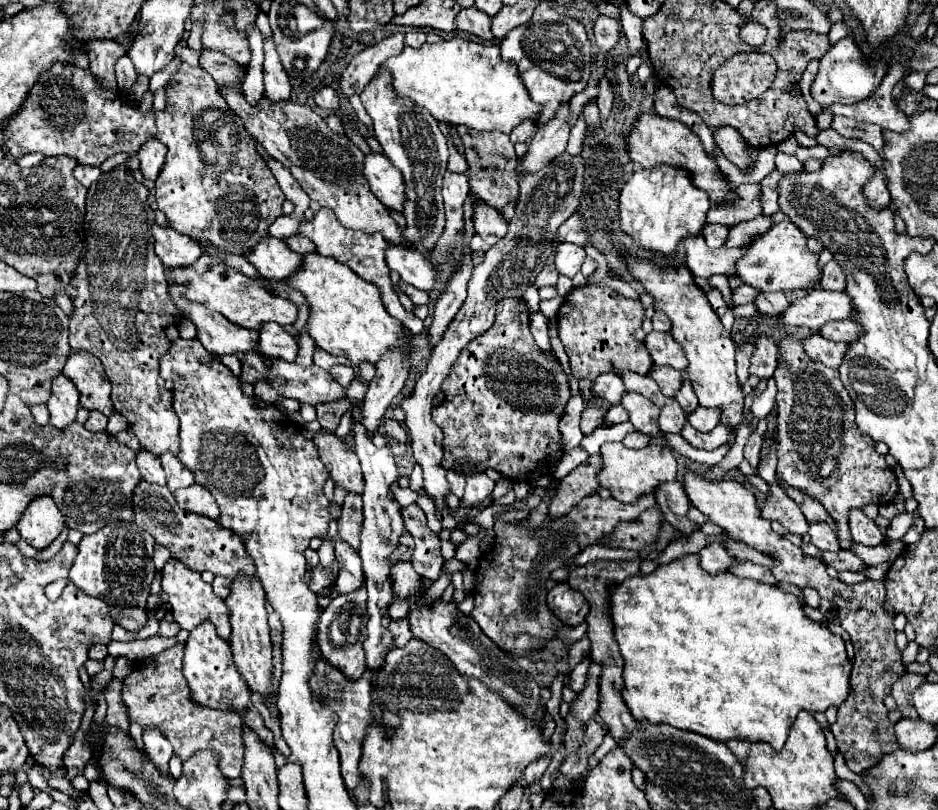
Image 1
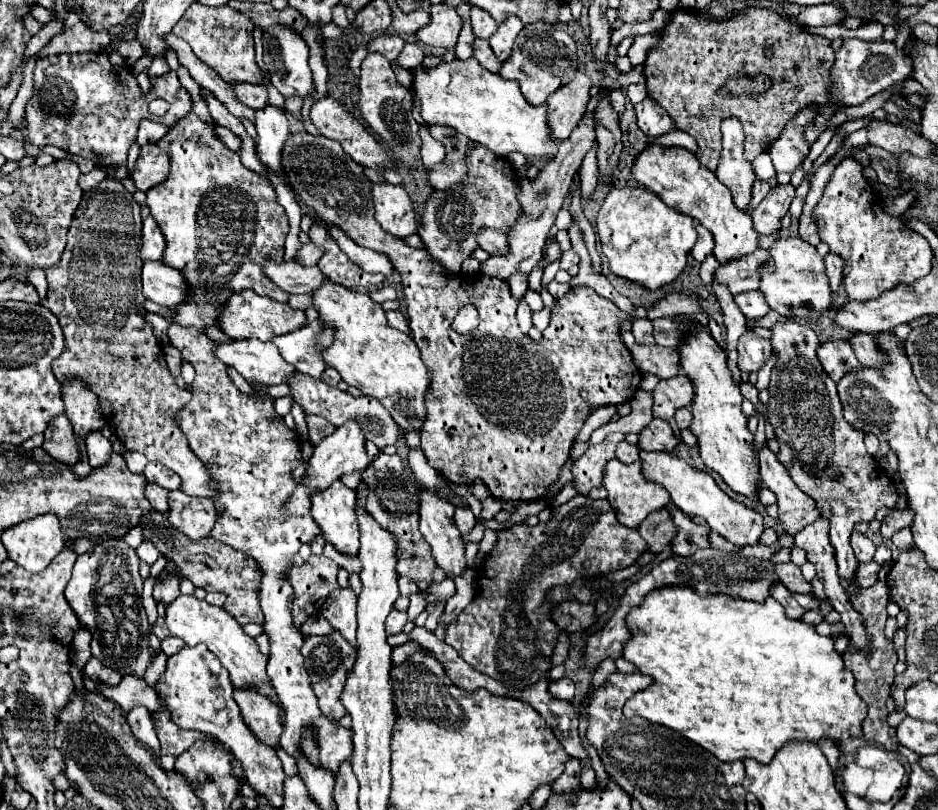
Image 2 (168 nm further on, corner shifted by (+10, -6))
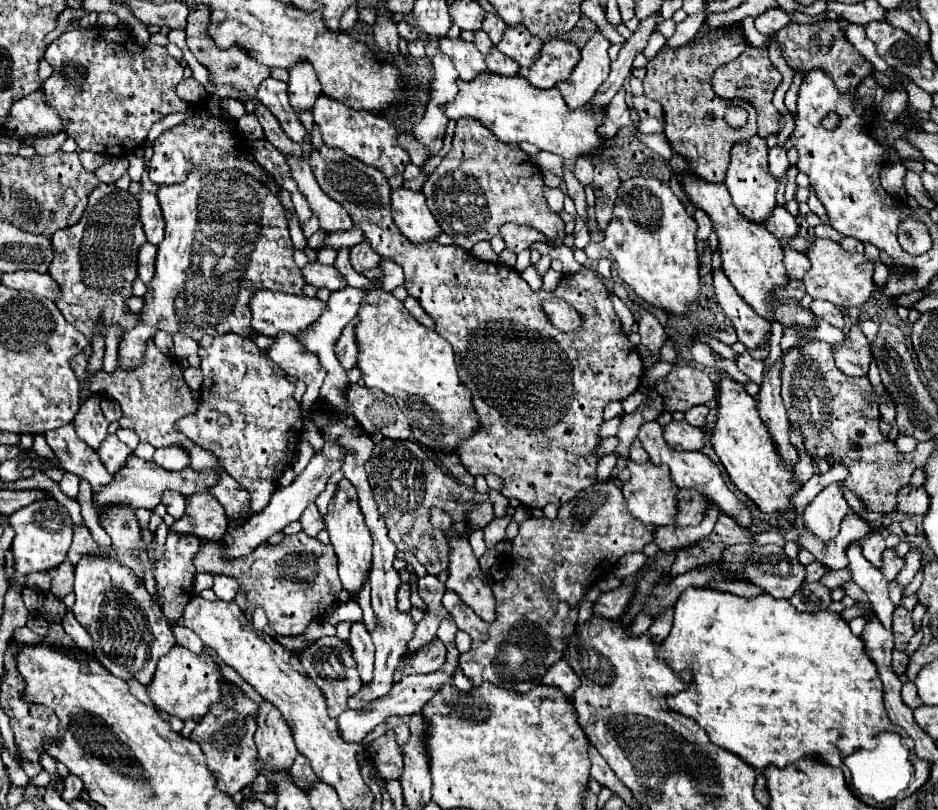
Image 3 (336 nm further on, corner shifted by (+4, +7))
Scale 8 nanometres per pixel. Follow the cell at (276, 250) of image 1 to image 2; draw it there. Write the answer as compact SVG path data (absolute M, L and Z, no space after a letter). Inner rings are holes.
M265 258L263 272L273 284L289 294L311 294L325 278L317 266L305 268L293 260L277 262L273 258Z

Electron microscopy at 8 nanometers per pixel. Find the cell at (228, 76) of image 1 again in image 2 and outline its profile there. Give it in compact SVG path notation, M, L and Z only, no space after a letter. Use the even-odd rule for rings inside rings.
M231 82L231 88L237 96L237 100L253 110L267 104L267 90L261 84L249 84L249 82Z

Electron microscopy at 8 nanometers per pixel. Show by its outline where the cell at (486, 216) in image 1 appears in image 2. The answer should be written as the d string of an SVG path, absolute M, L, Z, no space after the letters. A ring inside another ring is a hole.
M481 228L481 232L477 232L477 244L489 254L507 254L505 234L495 232L493 228Z

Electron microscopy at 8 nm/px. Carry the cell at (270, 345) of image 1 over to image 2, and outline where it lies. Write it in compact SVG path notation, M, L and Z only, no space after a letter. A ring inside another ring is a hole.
M315 320L309 326L293 332L293 334L285 334L281 338L271 340L279 348L285 362L289 362L299 372L309 374L313 378L321 378L321 374L327 366L319 354L319 348L329 346L329 342L333 340L333 334L319 336L317 330L321 330L321 326L317 326L317 320Z

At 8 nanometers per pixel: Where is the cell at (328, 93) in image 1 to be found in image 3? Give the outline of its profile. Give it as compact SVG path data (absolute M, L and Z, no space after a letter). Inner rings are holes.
M321 95L317 99L317 103L315 103L313 117L315 117L315 125L321 131L323 143L327 147L331 147L331 149L337 147L337 149L345 151L349 157L355 157L361 163L379 169L385 175L385 179L389 179L393 175L401 175L405 165L409 163L407 153L397 145L397 131L395 131L395 127L387 119L383 119L379 115L367 113L367 111L347 109L343 103L329 101L327 97Z

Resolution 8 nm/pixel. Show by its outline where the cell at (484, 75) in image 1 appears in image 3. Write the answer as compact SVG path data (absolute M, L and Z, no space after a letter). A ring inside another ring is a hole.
M481 73L471 83L459 81L459 93L451 103L447 103L445 113L453 121L459 117L475 117L503 143L527 141L565 159L579 159L583 155L601 157L613 147L613 141L599 133L599 127L605 119L605 109L593 111L591 103L587 103L585 107L571 111L555 87L541 91L533 85L527 85L527 81L523 81L519 75L499 77L495 73Z

